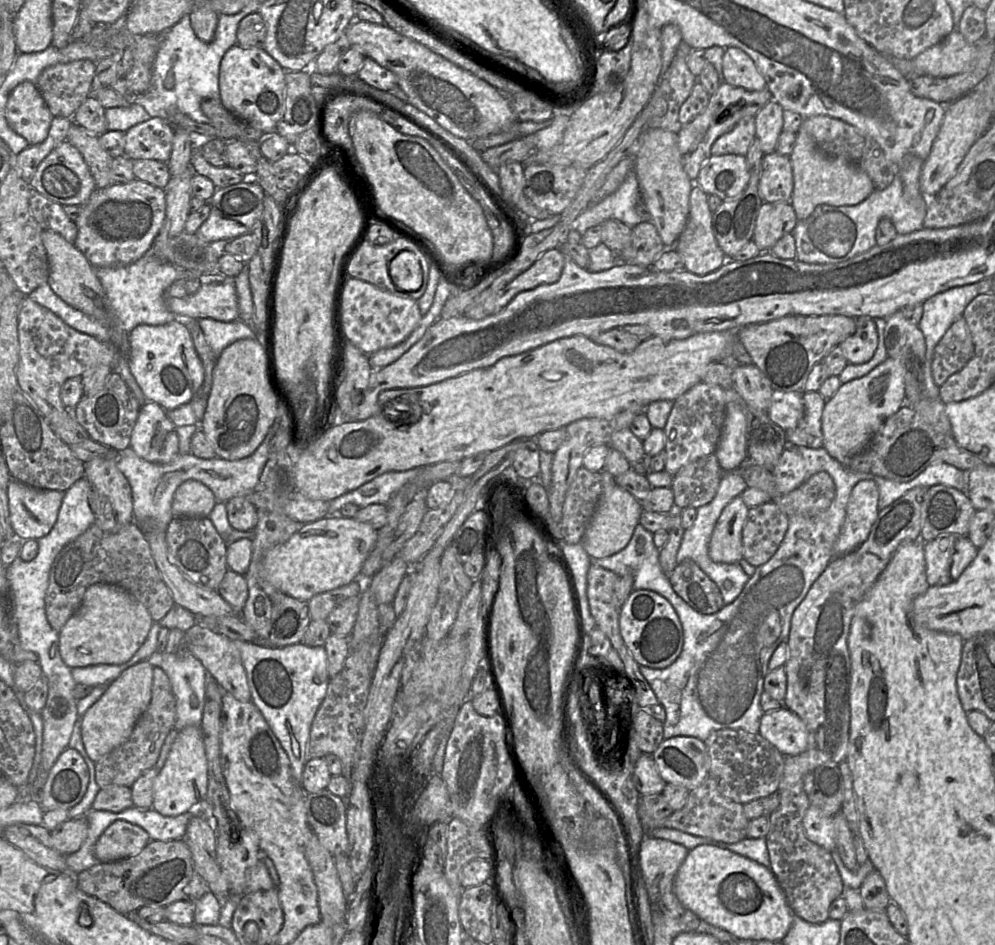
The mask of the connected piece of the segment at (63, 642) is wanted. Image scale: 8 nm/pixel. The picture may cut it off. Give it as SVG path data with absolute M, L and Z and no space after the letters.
M108 583L91 585L81 605L58 633L63 662L72 668L129 661L146 640L153 619L145 606L123 588Z

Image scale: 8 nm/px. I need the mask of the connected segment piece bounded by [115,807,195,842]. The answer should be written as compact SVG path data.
M131 807L121 812L115 813L119 820L130 822L143 828L149 835L151 841L172 841L183 839L187 825L191 817L195 816L192 813L187 812L178 816L163 816L154 809L138 809Z

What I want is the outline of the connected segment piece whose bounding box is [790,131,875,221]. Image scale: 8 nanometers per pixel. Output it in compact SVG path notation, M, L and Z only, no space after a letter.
M798 131L795 147L790 155L793 175L793 192L790 199L798 221L806 219L822 204L853 206L864 201L875 187L869 176L848 161L822 153L811 136Z

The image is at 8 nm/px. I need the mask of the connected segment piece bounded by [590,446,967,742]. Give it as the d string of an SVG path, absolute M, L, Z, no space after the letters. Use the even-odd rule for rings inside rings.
M794 446L803 456L805 460L805 466L806 466L806 475L805 475L805 481L812 475L825 471L827 472L833 479L834 484L835 484L835 497L831 503L831 505L823 512L820 514L813 516L813 517L804 517L804 516L792 516L788 518L788 529L786 531L786 534L784 536L784 539L782 540L779 548L777 549L776 553L769 559L768 562L765 564L756 567L755 573L750 576L749 580L745 584L742 592L739 594L739 596L730 604L725 604L719 611L717 611L714 614L702 614L695 609L693 609L690 605L688 605L680 596L676 594L676 592L673 590L669 580L668 580L668 575L666 575L663 570L661 569L660 562L659 562L659 549L654 545L653 543L653 533L645 529L641 524L638 524L633 532L633 535L627 544L627 546L622 549L621 551L602 558L602 559L597 559L597 558L590 558L591 559L591 564L595 564L598 566L601 566L605 569L608 569L612 571L613 573L617 574L618 576L620 575L625 575L628 572L632 572L634 574L634 585L633 585L633 590L639 590L639 589L648 589L657 592L658 594L662 595L665 597L674 607L679 620L682 625L683 629L683 647L680 655L678 658L668 667L666 668L651 668L647 667L644 665L640 665L640 672L644 676L644 678L647 680L649 683L651 689L655 693L658 701L660 704L664 707L665 712L666 712L666 719L664 722L663 726L663 738L664 739L670 739L672 737L676 736L689 736L689 737L695 737L703 742L709 737L711 732L715 730L721 730L721 729L733 729L733 730L743 730L751 734L757 734L759 732L759 727L760 727L760 720L764 712L761 709L760 706L760 698L761 694L764 692L764 680L769 672L768 669L768 663L769 660L775 651L775 649L784 641L787 641L788 635L790 632L791 628L791 620L792 620L792 615L795 611L795 609L798 607L798 605L802 602L802 600L805 598L807 595L809 589L811 588L812 584L815 582L815 580L822 574L822 572L826 569L826 567L830 564L830 562L834 559L833 556L833 546L840 534L840 530L843 526L845 517L846 517L846 507L850 498L850 494L854 486L861 480L874 480L875 483L878 486L879 489L879 499L878 499L878 508L879 510L882 510L889 505L891 505L893 502L895 502L897 499L905 495L908 491L911 489L914 489L916 487L931 487L933 485L937 484L943 484L949 487L954 487L959 491L964 491L966 492L966 481L967 481L967 472L964 472L960 470L959 468L947 464L944 462L938 462L938 463L932 463L928 467L926 467L919 475L917 475L914 479L908 481L908 482L899 482L887 478L883 478L880 476L873 475L871 473L859 473L859 472L854 472L848 468L846 468L842 463L840 463L838 460L833 458L826 449L823 447L821 448L809 448L805 446ZM639 538L643 538L645 540L645 546L644 546L644 552L639 553L637 552L637 541Z

